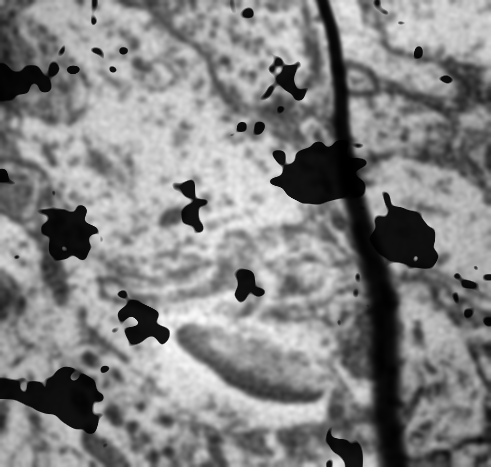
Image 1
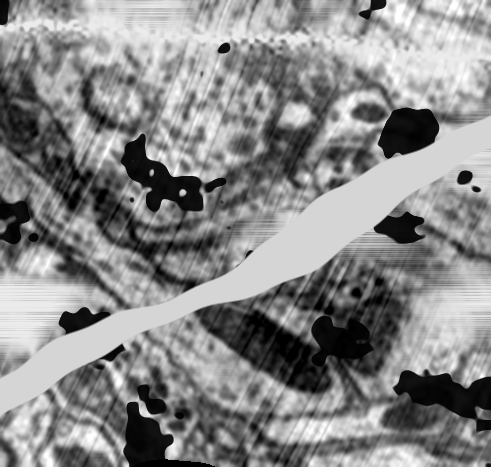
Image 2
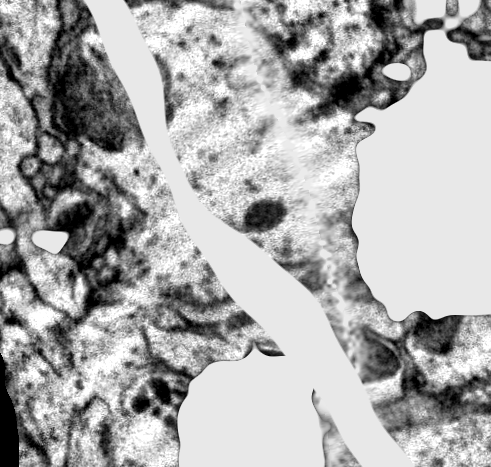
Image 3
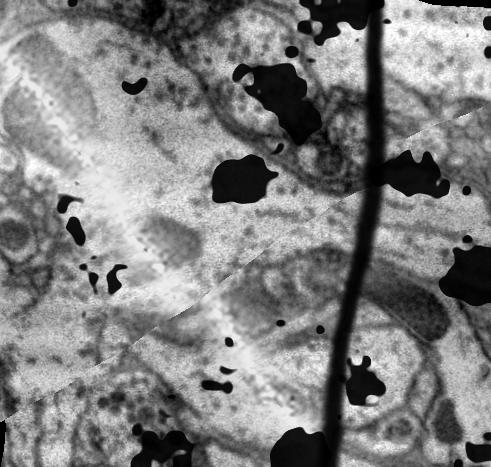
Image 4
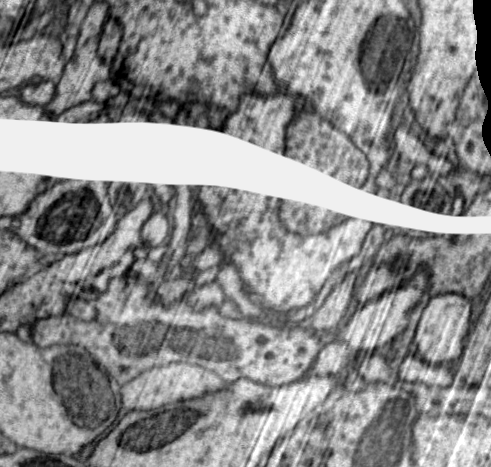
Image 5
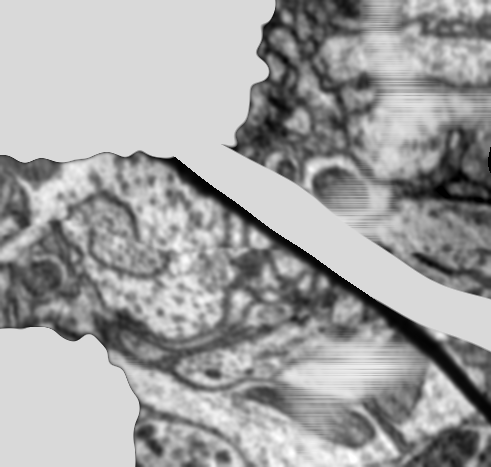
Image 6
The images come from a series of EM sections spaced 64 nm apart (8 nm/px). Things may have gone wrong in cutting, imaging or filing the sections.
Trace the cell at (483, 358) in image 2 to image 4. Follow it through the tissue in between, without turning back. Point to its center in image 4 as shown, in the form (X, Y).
(427, 385)

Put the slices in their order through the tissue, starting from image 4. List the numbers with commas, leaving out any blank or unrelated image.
4, 3, 1, 2, 6, 5

